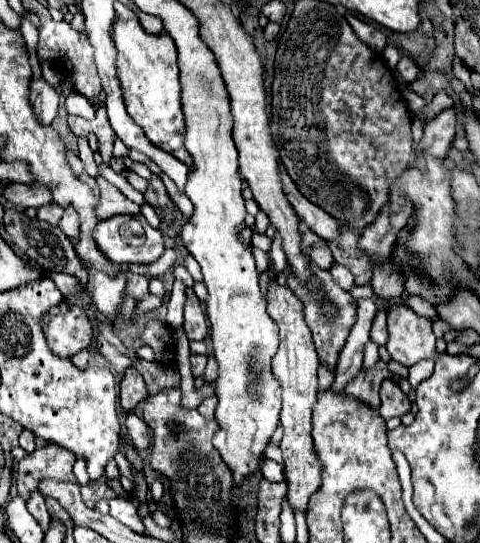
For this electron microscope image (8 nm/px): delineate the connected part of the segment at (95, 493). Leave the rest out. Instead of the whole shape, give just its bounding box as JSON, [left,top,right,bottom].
[80,476,118,509]

